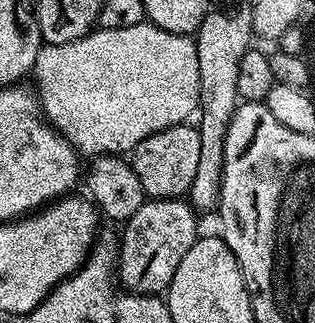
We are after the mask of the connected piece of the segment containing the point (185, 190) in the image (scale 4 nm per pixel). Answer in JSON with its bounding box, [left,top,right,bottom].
[129,124,201,201]

